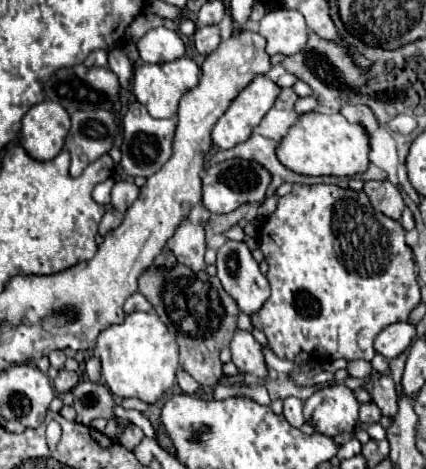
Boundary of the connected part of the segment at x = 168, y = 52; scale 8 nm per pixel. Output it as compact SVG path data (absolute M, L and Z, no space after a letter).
M158 26L158 28L150 28L138 42L136 42L138 54L144 62L156 64L156 62L172 62L174 58L184 56L186 48L184 42L180 40L180 36L166 28L166 26Z

